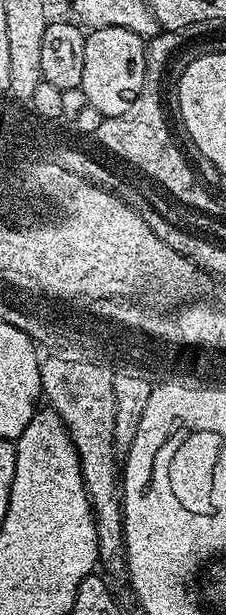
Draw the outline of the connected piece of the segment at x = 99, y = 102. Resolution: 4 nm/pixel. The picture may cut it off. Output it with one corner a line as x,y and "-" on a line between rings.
101,27
90,30
83,38
85,47
84,59
81,63
81,83
87,104
103,117
125,115
129,107
145,88
147,79
147,46
144,38
133,35
133,31
125,31
125,27

